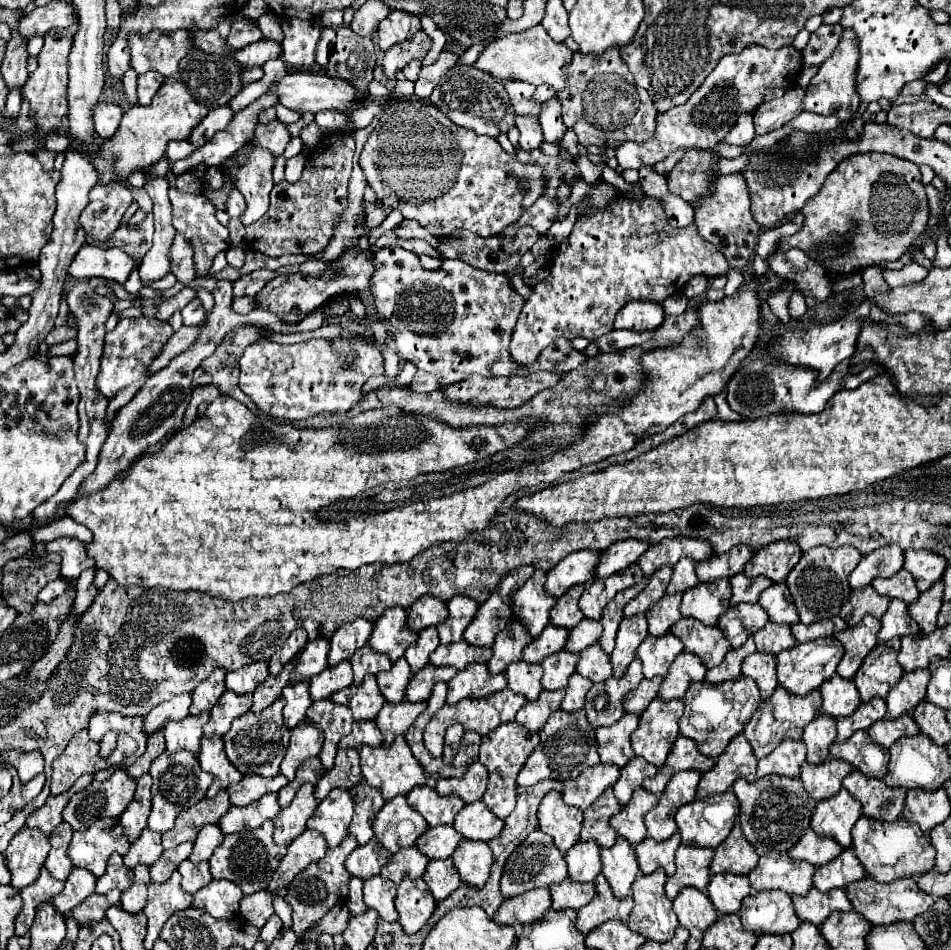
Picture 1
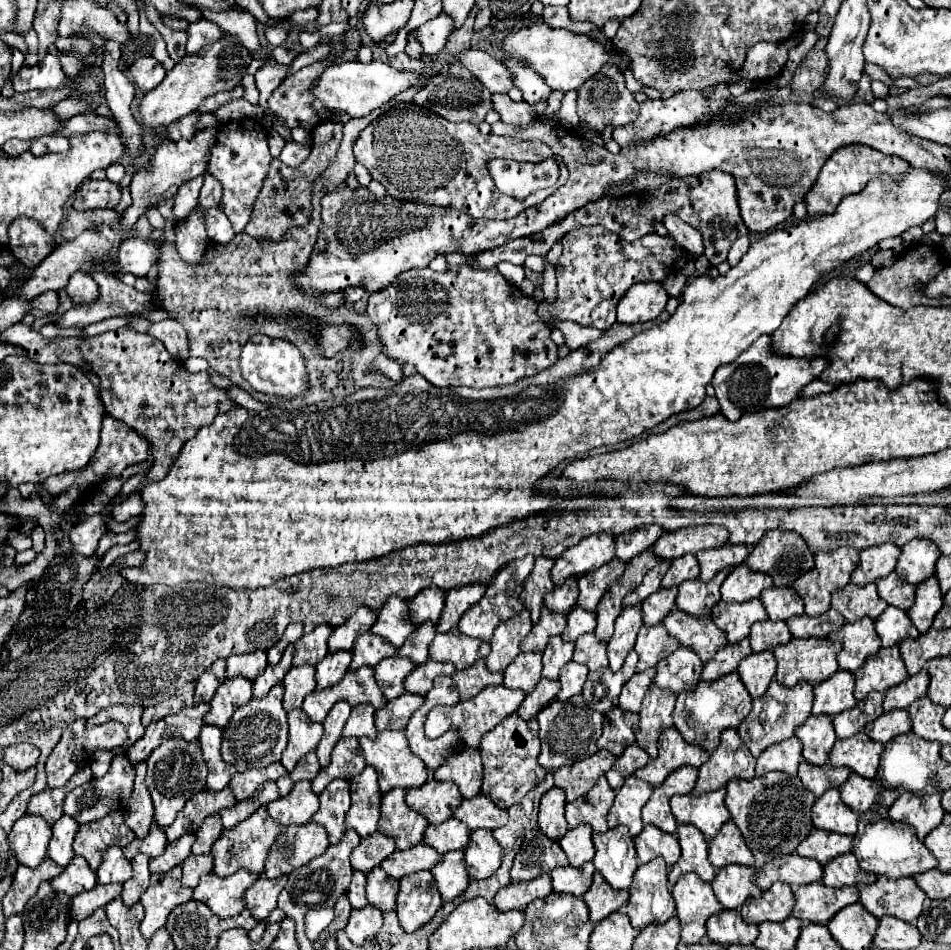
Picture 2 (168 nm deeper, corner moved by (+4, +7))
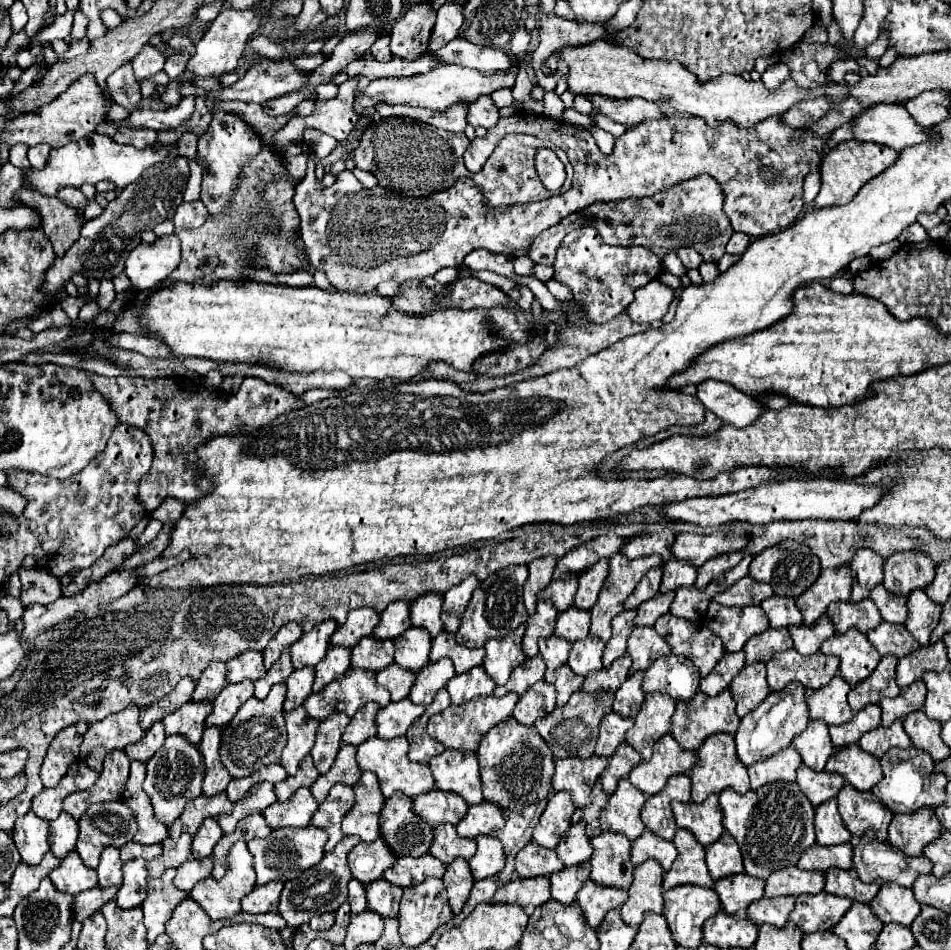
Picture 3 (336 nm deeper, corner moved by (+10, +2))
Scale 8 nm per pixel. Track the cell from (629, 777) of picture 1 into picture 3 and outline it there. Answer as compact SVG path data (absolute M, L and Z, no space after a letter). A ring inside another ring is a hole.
M620 744L620 748L614 752L614 756L610 756L610 764L606 766L606 770L600 774L600 782L604 786L606 794L612 794L618 786L618 780L628 776L630 770L640 762L640 752L636 752L630 744Z

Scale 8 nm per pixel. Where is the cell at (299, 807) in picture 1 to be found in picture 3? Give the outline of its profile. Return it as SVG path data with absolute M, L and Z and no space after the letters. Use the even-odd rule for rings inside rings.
M298 788L292 798L288 798L286 802L274 802L262 814L270 828L304 828L310 824L316 810L318 802L314 800L310 788Z

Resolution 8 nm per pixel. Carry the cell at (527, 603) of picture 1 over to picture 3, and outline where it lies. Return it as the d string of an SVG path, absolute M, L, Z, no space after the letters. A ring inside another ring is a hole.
M546 556L546 558L536 558L528 564L530 576L524 584L524 604L530 614L536 610L536 600L538 600L540 588L546 588L552 580L556 560L558 560L556 556Z

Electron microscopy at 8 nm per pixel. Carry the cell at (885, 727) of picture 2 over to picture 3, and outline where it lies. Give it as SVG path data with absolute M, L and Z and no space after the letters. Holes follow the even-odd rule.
M896 720L890 728L884 728L884 726L878 726L876 730L868 732L866 736L862 736L860 740L860 748L870 752L872 756L876 758L882 758L886 754L888 748L894 748L894 746L902 746L902 748L910 748L910 738L908 734L904 732L904 726L902 726L902 720Z

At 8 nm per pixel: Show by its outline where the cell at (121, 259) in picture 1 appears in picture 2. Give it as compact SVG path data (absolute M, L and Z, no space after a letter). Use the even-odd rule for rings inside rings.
M140 237L126 239L118 247L118 261L116 269L120 273L132 273L136 277L146 277L152 263L156 263L160 257L160 247L154 247L152 243L146 243Z

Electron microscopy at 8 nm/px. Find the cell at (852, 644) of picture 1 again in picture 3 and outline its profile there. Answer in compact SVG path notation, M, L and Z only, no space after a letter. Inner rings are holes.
M856 628L828 638L820 646L820 652L840 658L840 676L850 686L866 680L880 662L880 654L870 646L866 634L858 632Z

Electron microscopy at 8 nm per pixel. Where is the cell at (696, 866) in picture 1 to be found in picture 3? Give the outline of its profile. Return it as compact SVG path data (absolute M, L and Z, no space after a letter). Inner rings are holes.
M678 830L674 836L674 846L678 848L678 860L664 874L664 890L670 890L680 884L696 884L712 888L714 880L708 874L704 860L704 846L688 830Z

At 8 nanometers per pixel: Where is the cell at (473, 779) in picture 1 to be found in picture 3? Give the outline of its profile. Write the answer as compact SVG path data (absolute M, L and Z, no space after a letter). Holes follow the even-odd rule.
M446 750L444 754L430 760L430 768L438 790L460 794L470 806L484 800L480 786L478 760L474 752Z

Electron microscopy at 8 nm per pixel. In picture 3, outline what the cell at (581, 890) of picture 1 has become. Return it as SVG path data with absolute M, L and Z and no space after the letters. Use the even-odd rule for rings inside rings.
M590 862L578 864L578 866L568 866L556 874L550 876L550 892L552 898L558 900L560 904L572 904L576 892L582 888L582 884L590 878Z

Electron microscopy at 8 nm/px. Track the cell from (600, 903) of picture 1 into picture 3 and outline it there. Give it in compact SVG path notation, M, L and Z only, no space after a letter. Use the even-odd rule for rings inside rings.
M586 880L580 892L576 894L576 902L580 904L590 928L596 930L608 910L620 908L626 902L626 890L600 886L592 880Z

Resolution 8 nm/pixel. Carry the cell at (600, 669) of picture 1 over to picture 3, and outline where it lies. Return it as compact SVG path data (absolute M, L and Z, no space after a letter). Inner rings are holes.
M586 636L584 640L576 640L572 644L568 664L572 672L588 676L590 672L602 670L602 652L604 652L604 642L600 638Z

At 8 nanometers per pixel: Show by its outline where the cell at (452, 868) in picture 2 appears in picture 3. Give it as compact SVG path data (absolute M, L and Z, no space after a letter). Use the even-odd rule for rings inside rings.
M456 858L452 864L448 864L442 882L444 882L446 890L448 890L448 902L450 902L452 912L460 914L460 910L464 908L464 904L466 904L466 900L470 896L472 884L474 884L468 862L464 858Z

